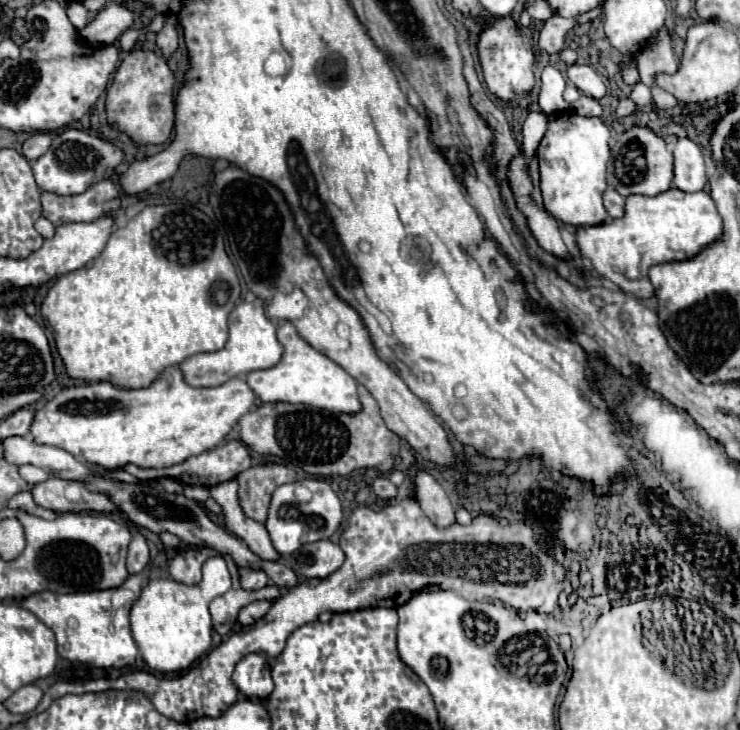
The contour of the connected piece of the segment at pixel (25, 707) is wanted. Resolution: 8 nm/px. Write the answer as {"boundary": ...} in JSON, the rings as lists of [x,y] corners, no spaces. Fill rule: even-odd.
{"boundary":[[[25,685],[21,689],[17,689],[9,699],[3,701],[3,705],[11,711],[11,713],[29,713],[37,707],[37,703],[41,701],[43,691],[35,685]]]}

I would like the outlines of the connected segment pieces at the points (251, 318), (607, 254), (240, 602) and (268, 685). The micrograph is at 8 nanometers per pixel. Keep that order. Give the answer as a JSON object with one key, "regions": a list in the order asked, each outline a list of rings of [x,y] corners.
{"regions":[[[[257,299],[255,303],[241,303],[229,315],[229,339],[221,351],[215,353],[199,353],[181,363],[181,371],[185,375],[185,383],[191,387],[217,387],[237,375],[245,375],[257,369],[269,369],[279,363],[283,355],[283,347],[277,341],[275,325],[265,317],[263,303]]],[[[669,189],[655,197],[629,195],[625,217],[579,229],[581,231],[575,233],[577,245],[591,267],[603,279],[609,279],[623,291],[629,291],[639,299],[647,299],[653,297],[653,285],[647,277],[649,267],[695,257],[705,247],[721,239],[723,221],[707,191],[685,193],[679,189]]],[[[225,557],[227,563],[229,563],[229,571],[233,575],[233,587],[223,593],[221,597],[215,597],[211,603],[209,603],[209,611],[211,611],[211,621],[213,621],[213,629],[219,633],[219,635],[225,635],[231,631],[231,627],[235,625],[235,617],[239,613],[239,609],[245,605],[245,603],[253,603],[257,599],[277,599],[279,597],[279,589],[275,585],[267,585],[259,591],[245,591],[241,585],[239,585],[239,573],[237,573],[237,565],[233,563],[231,557]]],[[[257,653],[243,657],[233,671],[233,683],[247,699],[267,699],[273,691],[267,659]]]]}

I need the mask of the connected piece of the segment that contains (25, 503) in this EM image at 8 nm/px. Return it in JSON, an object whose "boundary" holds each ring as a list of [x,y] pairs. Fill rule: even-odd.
{"boundary":[[[29,491],[17,493],[17,495],[9,501],[9,509],[23,509],[23,511],[29,513],[29,515],[37,515],[37,517],[45,517],[45,519],[53,519],[53,517],[55,517],[55,513],[51,513],[51,511],[35,505],[35,501],[33,501],[33,497],[31,497]]]}

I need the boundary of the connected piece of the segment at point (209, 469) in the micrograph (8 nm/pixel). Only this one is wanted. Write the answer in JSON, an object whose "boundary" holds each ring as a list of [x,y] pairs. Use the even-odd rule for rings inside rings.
{"boundary":[[[229,441],[229,443],[217,445],[215,449],[203,451],[201,455],[189,457],[189,459],[185,459],[185,463],[179,463],[179,465],[173,465],[173,467],[141,469],[141,467],[135,467],[135,465],[127,465],[125,471],[131,473],[137,479],[143,479],[143,481],[147,481],[147,479],[161,479],[161,477],[173,477],[173,479],[179,479],[185,485],[193,485],[195,483],[195,485],[203,485],[203,487],[213,487],[217,483],[223,483],[223,481],[229,481],[229,479],[237,477],[239,473],[243,473],[249,467],[251,467],[251,459],[249,459],[249,453],[247,453],[245,445],[241,441]]]}

